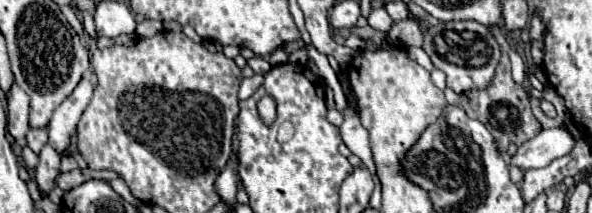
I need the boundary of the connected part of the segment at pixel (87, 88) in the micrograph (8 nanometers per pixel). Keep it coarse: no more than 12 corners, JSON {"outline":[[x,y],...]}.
{"outline":[[91,72],[53,112],[49,144],[65,152],[93,98]]}

